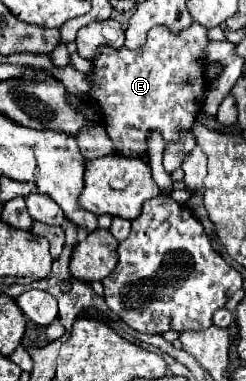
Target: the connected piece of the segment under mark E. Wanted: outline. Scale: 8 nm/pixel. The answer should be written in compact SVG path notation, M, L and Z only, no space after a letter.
M193 22L191 28L183 30L177 36L171 34L165 26L155 26L147 34L145 46L141 46L139 50L121 48L119 52L115 52L109 48L103 48L101 56L93 60L93 72L87 74L93 84L93 92L87 96L87 102L99 104L103 116L107 118L107 134L123 156L135 158L141 152L145 152L147 150L145 136L151 130L159 130L165 138L165 144L177 142L181 130L191 130L195 116L201 110L205 92L209 88L207 78L203 78L203 64L201 64L201 56L207 44L209 44L207 28L199 26L197 22Z

